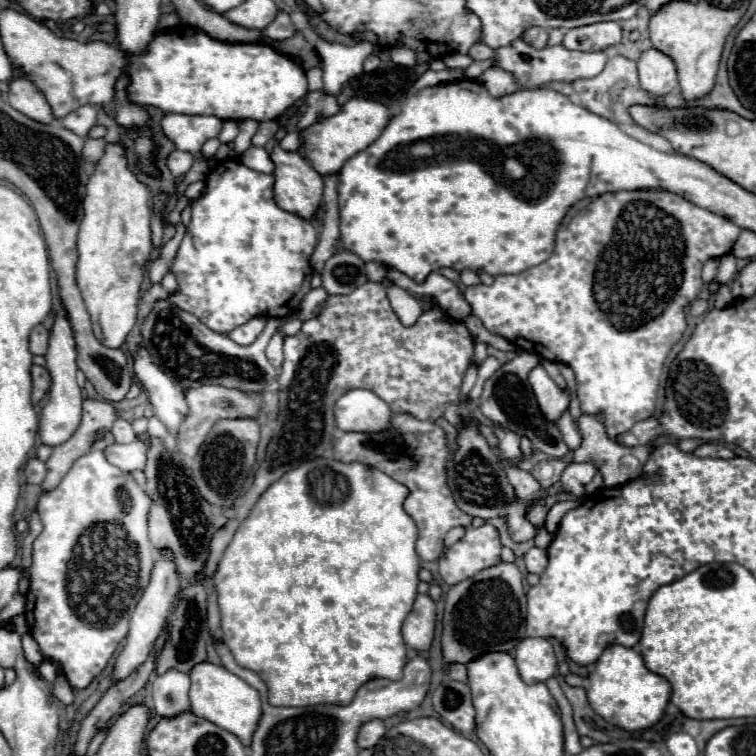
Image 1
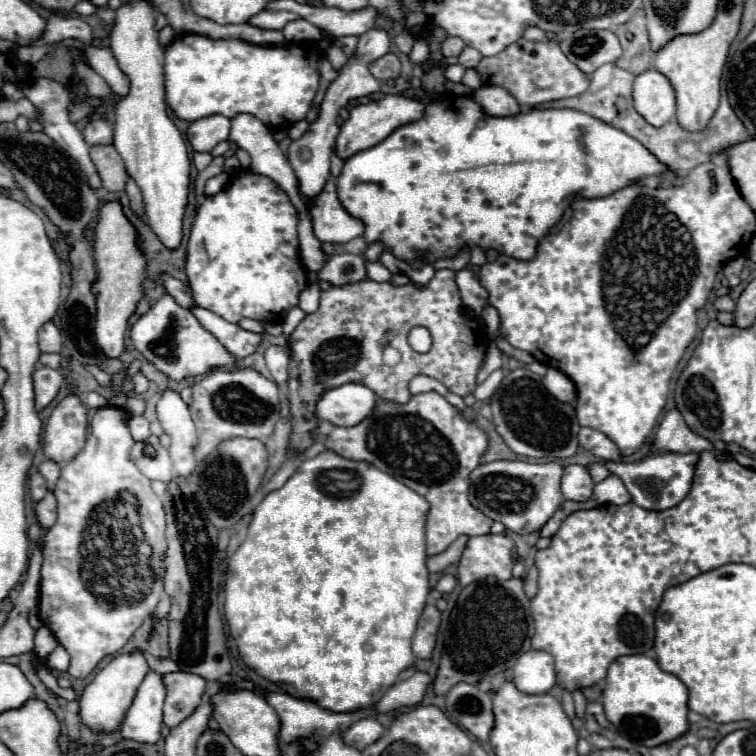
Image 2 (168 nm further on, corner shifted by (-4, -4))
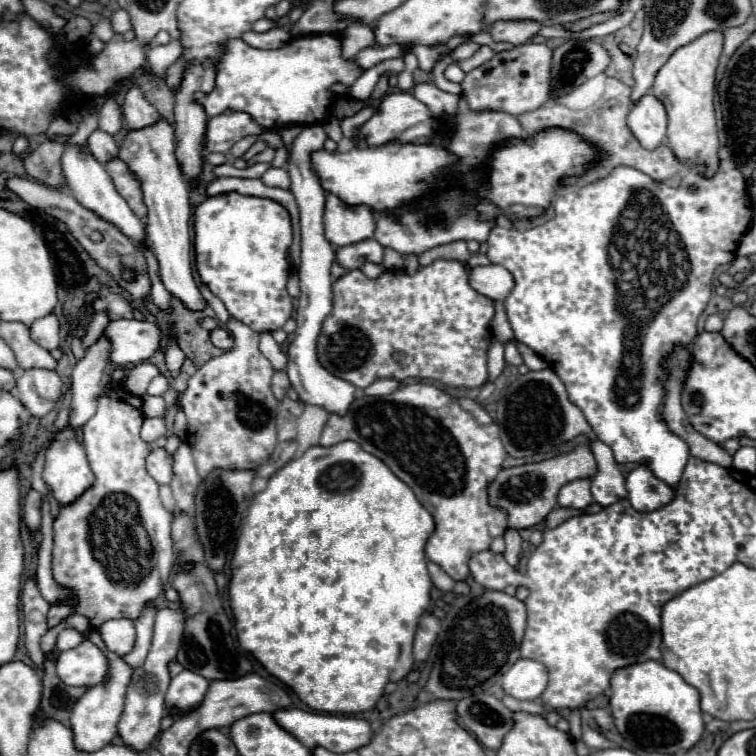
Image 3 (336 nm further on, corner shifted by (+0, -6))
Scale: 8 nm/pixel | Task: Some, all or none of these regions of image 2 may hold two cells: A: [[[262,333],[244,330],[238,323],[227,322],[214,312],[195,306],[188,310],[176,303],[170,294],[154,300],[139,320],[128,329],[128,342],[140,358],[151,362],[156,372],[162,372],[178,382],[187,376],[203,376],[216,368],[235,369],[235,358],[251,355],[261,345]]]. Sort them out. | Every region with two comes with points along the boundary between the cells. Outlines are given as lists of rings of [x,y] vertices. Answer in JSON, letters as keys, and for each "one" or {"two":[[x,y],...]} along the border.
{"A":{"two":[[191,310],[195,318],[235,357]]}}

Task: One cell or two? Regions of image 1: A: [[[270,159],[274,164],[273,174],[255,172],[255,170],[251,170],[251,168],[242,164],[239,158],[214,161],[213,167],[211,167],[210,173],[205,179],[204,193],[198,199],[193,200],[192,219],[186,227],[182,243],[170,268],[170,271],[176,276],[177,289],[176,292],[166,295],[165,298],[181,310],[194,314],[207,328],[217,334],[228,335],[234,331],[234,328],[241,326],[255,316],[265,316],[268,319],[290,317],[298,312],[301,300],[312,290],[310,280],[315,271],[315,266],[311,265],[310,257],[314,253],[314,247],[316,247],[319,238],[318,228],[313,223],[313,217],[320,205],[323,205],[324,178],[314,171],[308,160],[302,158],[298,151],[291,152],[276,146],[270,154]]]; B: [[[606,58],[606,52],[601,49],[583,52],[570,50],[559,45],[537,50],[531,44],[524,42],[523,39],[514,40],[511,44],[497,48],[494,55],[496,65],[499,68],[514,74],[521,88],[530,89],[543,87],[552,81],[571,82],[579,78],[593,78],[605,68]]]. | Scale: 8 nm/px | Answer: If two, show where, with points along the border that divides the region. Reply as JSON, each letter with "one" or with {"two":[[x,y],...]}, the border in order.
{"A":{"two":[[273,174],[273,200],[283,209],[297,213],[312,221]]},"B":"one"}

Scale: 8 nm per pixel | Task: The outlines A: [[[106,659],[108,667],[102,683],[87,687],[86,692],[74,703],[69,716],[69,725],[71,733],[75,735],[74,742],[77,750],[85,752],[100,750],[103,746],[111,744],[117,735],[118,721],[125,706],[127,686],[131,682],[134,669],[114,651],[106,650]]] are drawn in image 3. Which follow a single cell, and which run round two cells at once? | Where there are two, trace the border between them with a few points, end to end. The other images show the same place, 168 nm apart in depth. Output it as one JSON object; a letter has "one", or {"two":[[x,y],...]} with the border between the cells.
{"A":"one"}

